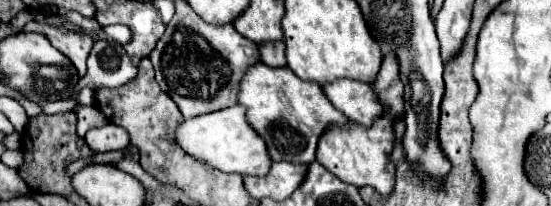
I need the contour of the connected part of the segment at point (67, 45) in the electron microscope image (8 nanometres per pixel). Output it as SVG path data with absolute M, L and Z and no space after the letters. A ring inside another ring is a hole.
M30 21L24 31L38 31L42 35L46 35L78 69L78 75L84 77L86 75L86 59L92 51L94 39L90 35L74 35L74 33L66 33L66 31L58 31L54 27L48 25L40 25L36 21Z

